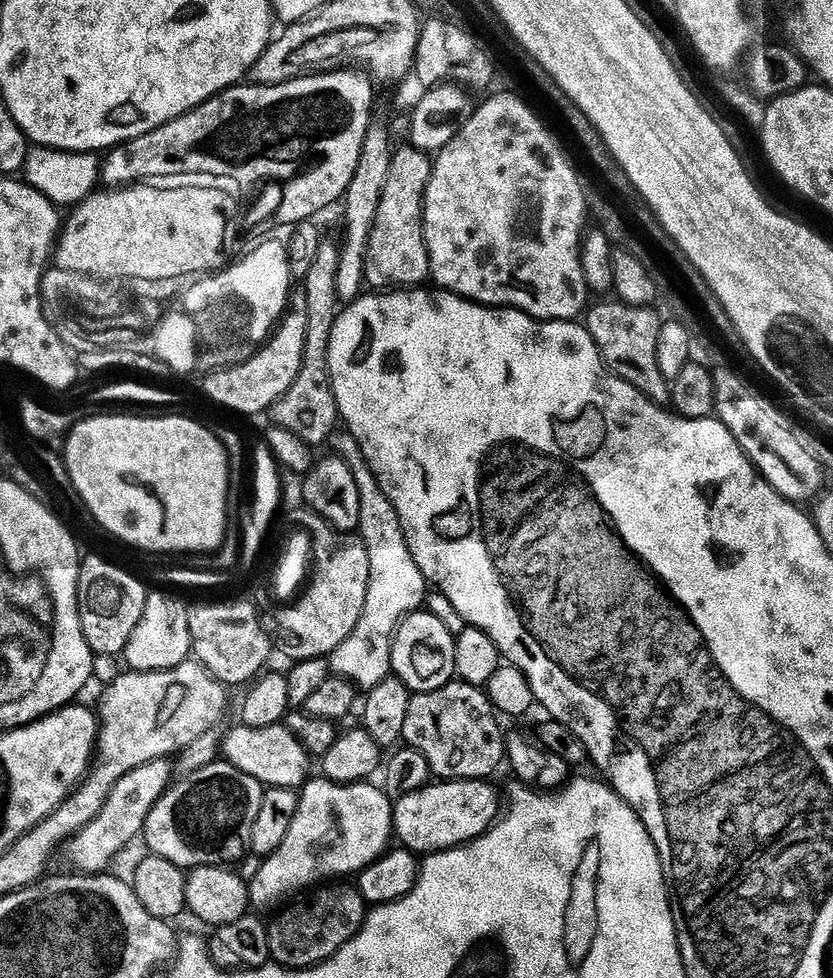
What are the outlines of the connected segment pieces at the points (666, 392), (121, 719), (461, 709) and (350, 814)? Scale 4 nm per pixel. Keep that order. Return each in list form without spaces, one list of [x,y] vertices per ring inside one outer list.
[[[611,298],[605,304],[593,303],[587,309],[586,327],[594,346],[600,351],[600,357],[615,375],[626,383],[633,384],[648,399],[661,406],[670,400],[670,381],[658,370],[658,334],[661,317],[658,318],[647,308],[631,308],[619,299]]]
[[[189,660],[170,671],[134,672],[115,678],[109,686],[102,710],[100,709],[100,746],[108,750],[108,760],[114,765],[115,779],[120,779],[150,761],[167,759],[192,744],[194,740],[207,737],[217,729],[226,712],[225,685],[218,683],[201,664]]]
[[[453,682],[447,684],[441,691],[411,697],[402,740],[407,747],[418,750],[418,754],[426,758],[433,777],[441,781],[488,780],[506,764],[506,736],[505,733],[500,733],[500,724],[496,719],[498,713],[493,708],[485,689],[475,688],[463,682]]]
[[[327,778],[319,779],[309,779],[304,785],[304,797],[300,800],[296,817],[291,817],[286,842],[282,842],[275,855],[261,863],[264,865],[250,880],[250,904],[253,909],[279,909],[291,892],[303,893],[335,876],[355,877],[389,851],[391,844],[388,843],[394,840],[394,804],[387,791],[383,787],[375,788],[372,782],[342,785]]]

